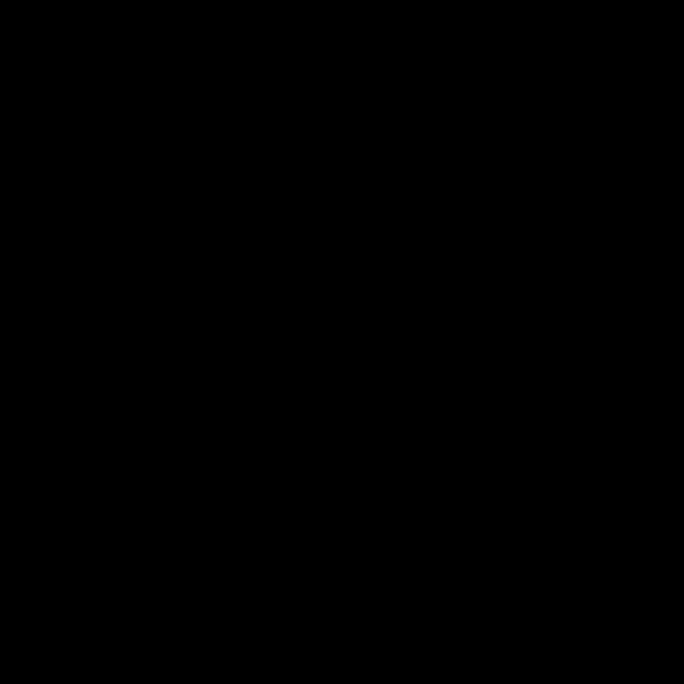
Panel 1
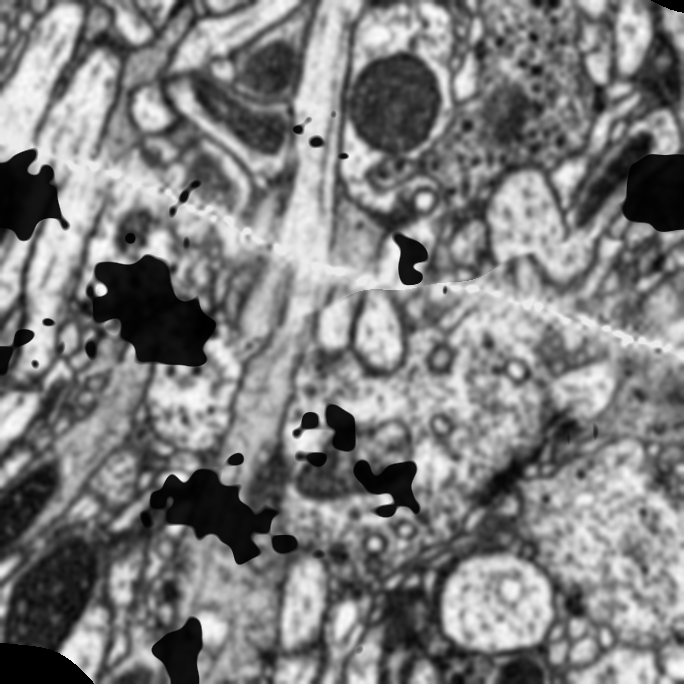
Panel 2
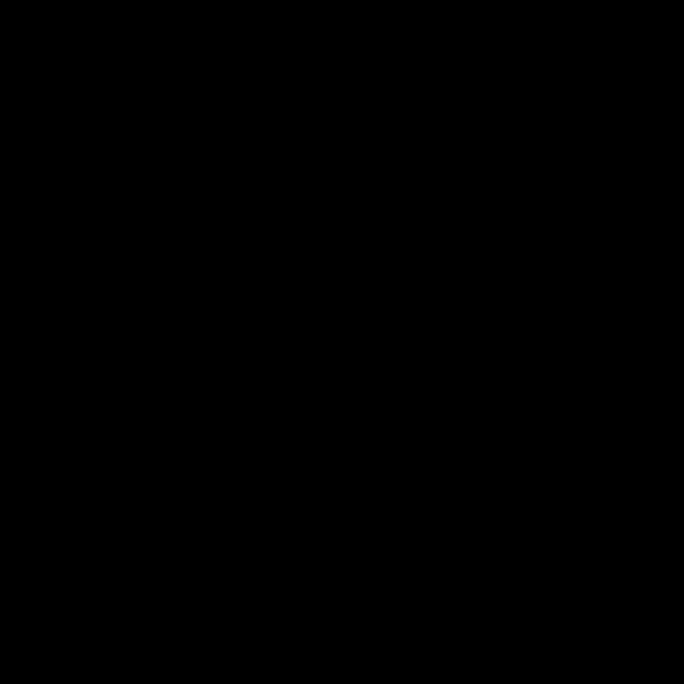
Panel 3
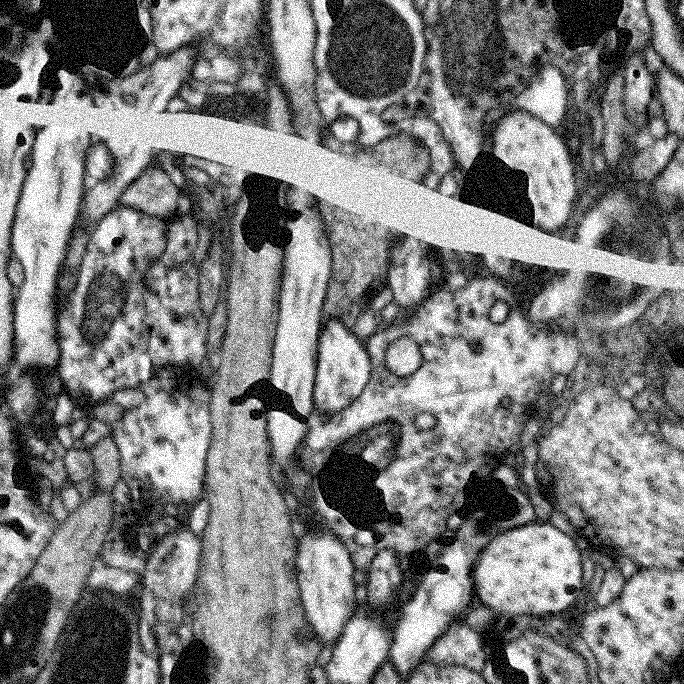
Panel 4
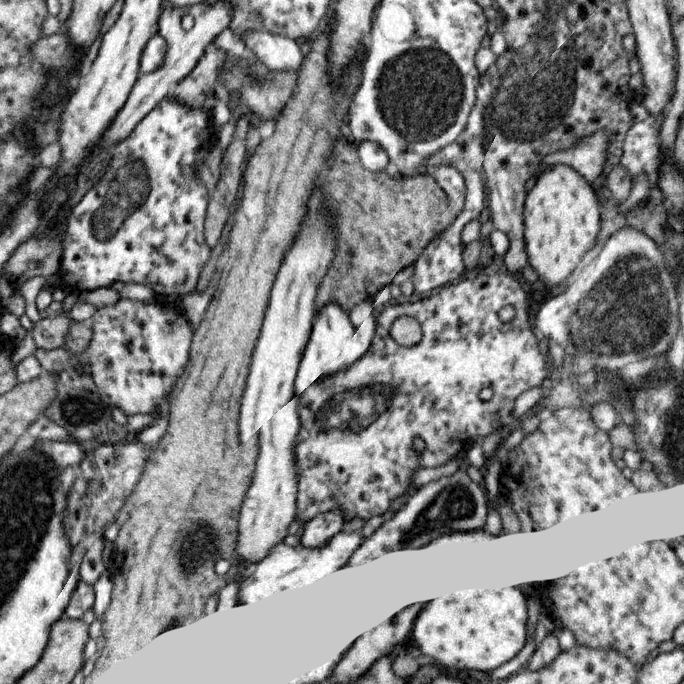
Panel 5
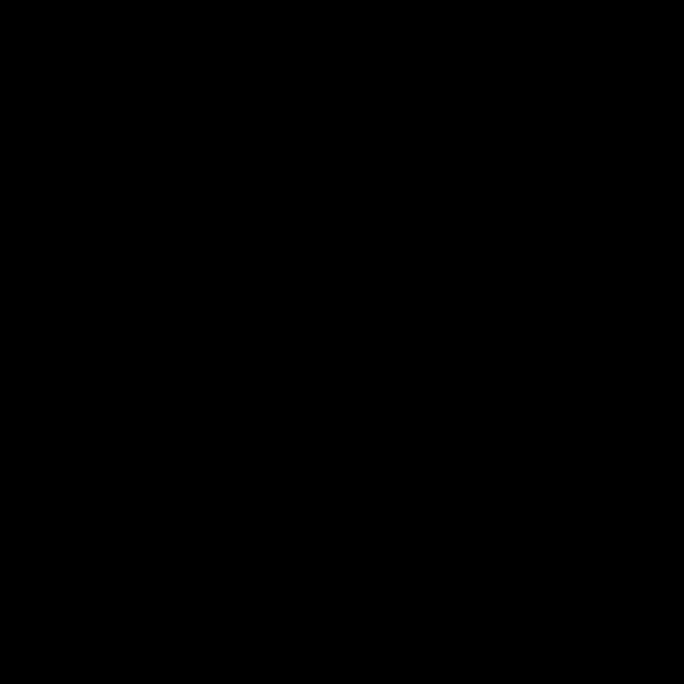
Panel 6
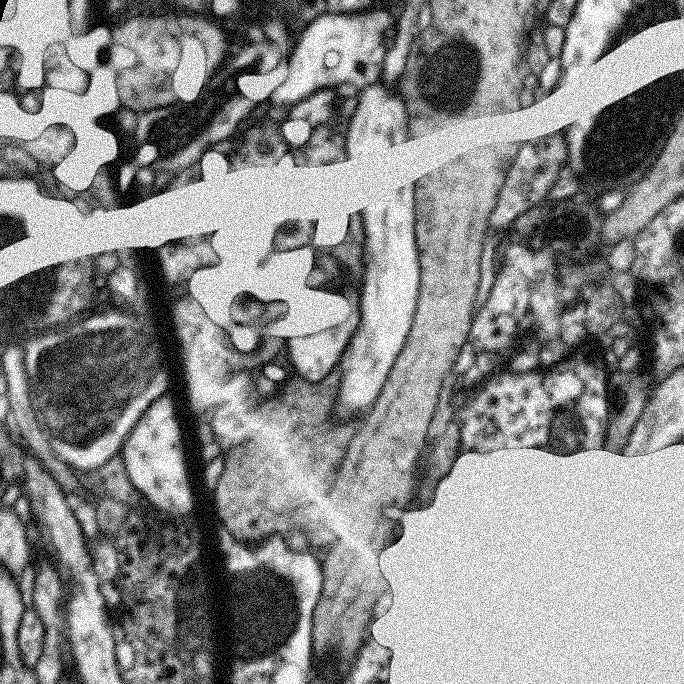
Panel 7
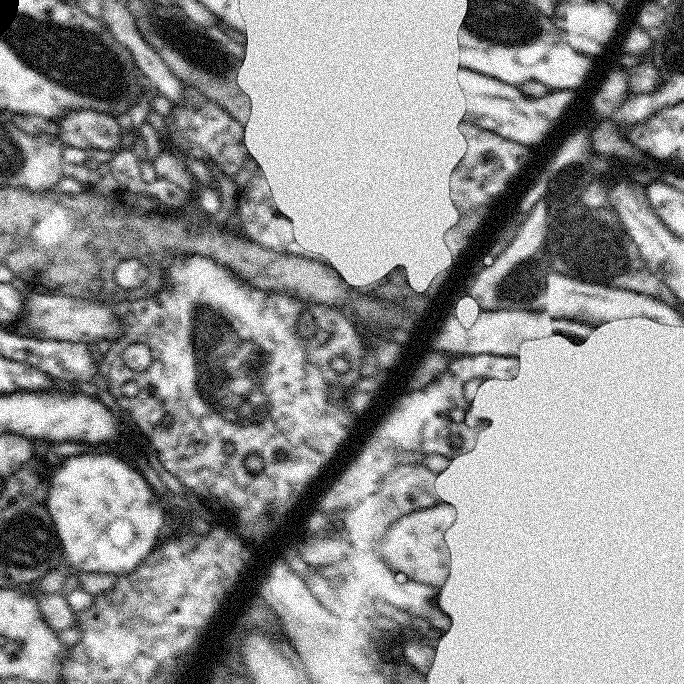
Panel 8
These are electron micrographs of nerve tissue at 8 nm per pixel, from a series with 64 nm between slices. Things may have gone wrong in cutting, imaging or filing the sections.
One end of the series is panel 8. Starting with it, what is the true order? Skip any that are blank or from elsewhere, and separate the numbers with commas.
8, 2, 4, 5, 7

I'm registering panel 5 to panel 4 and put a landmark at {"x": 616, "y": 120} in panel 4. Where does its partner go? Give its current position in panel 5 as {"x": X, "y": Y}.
{"x": 656, "y": 187}

